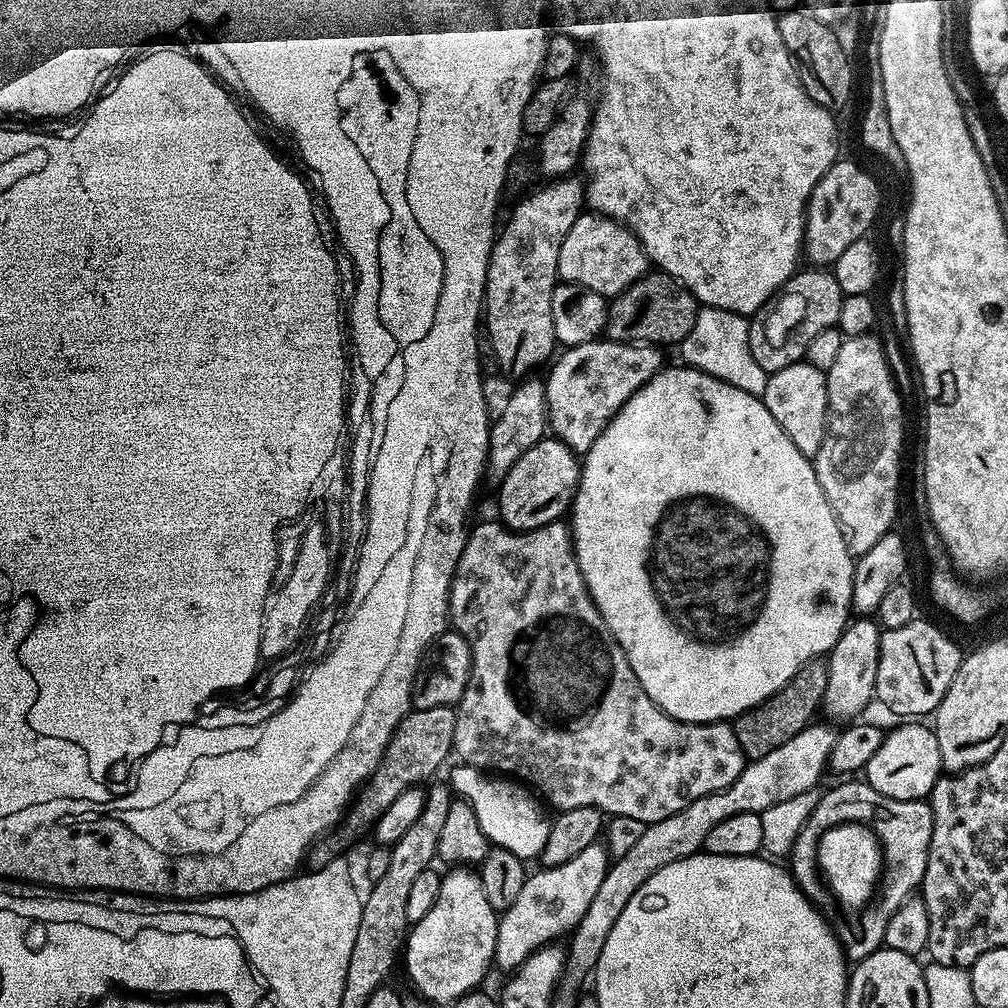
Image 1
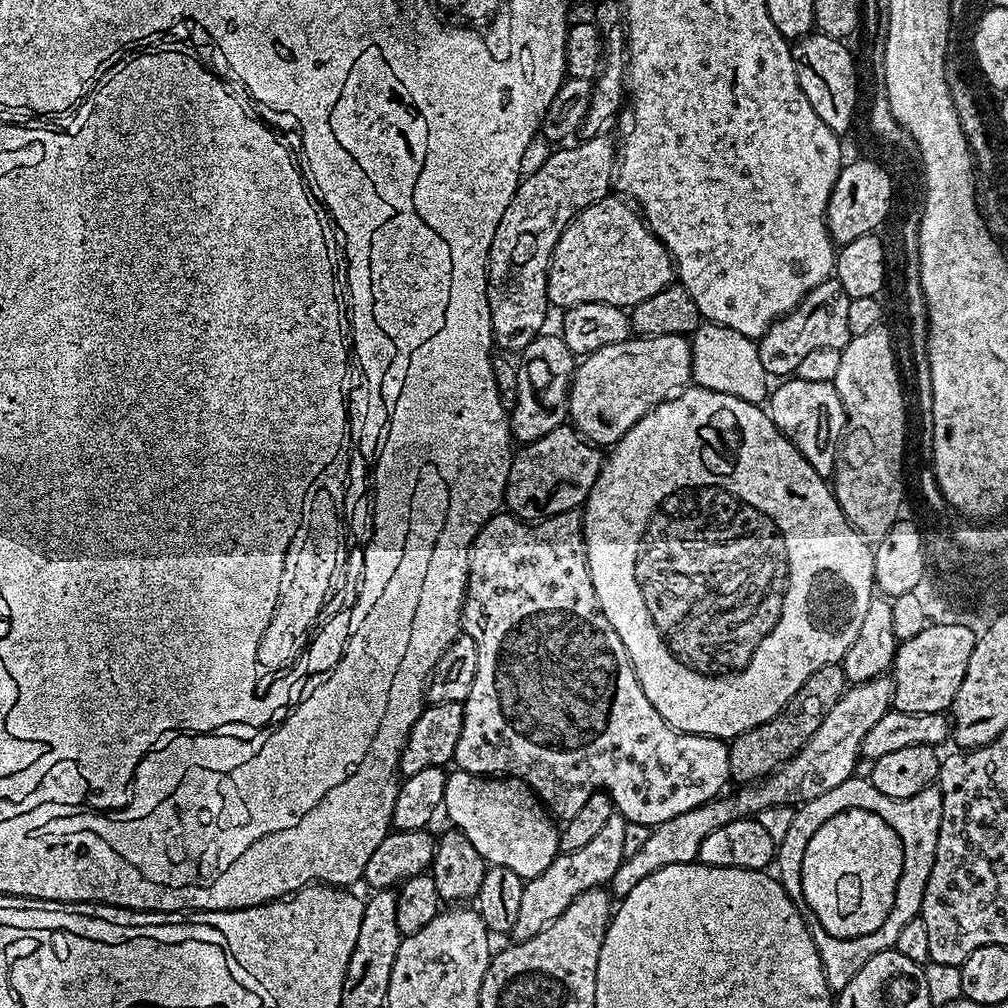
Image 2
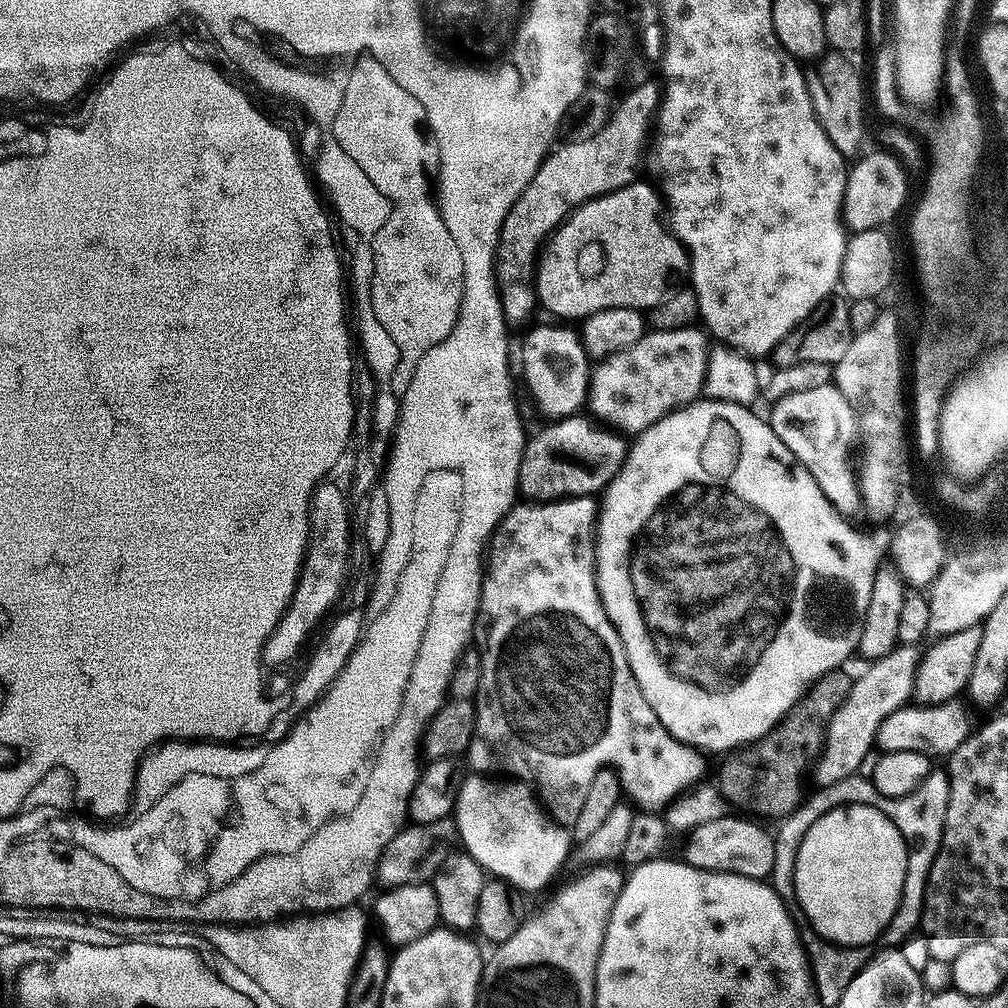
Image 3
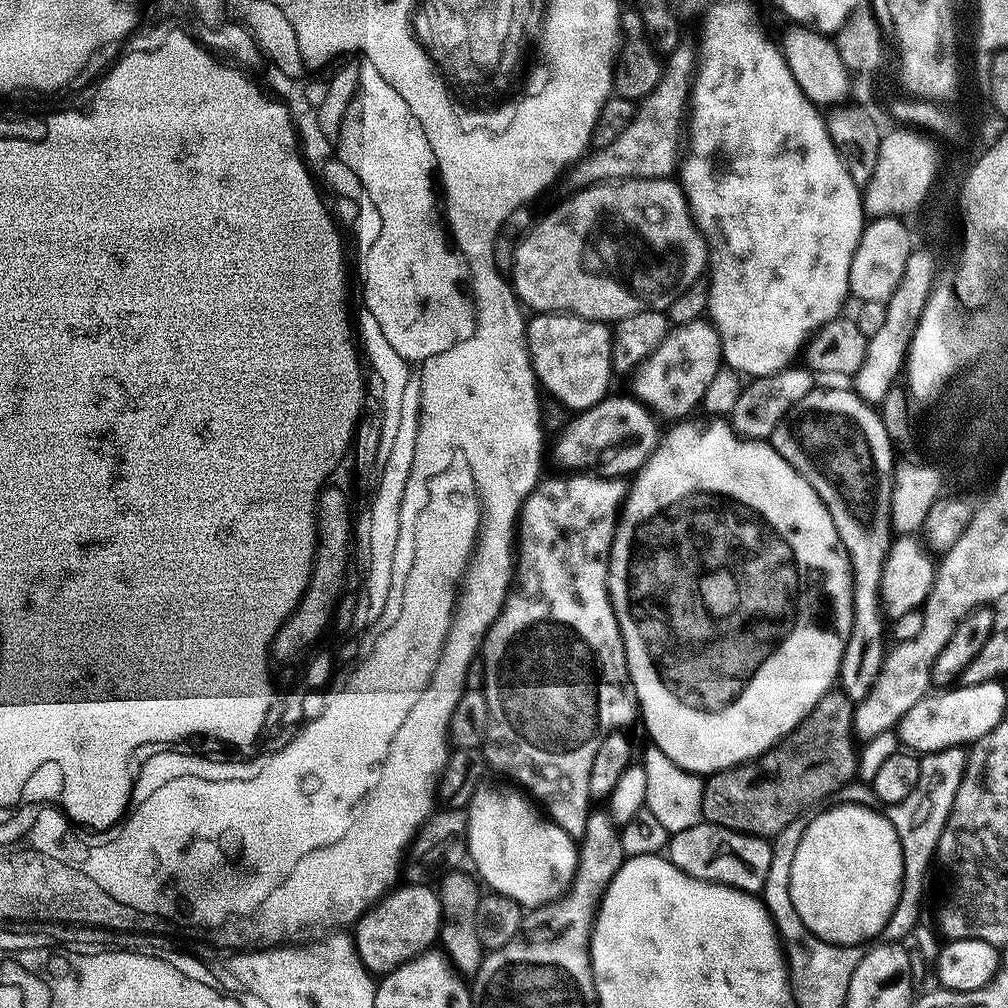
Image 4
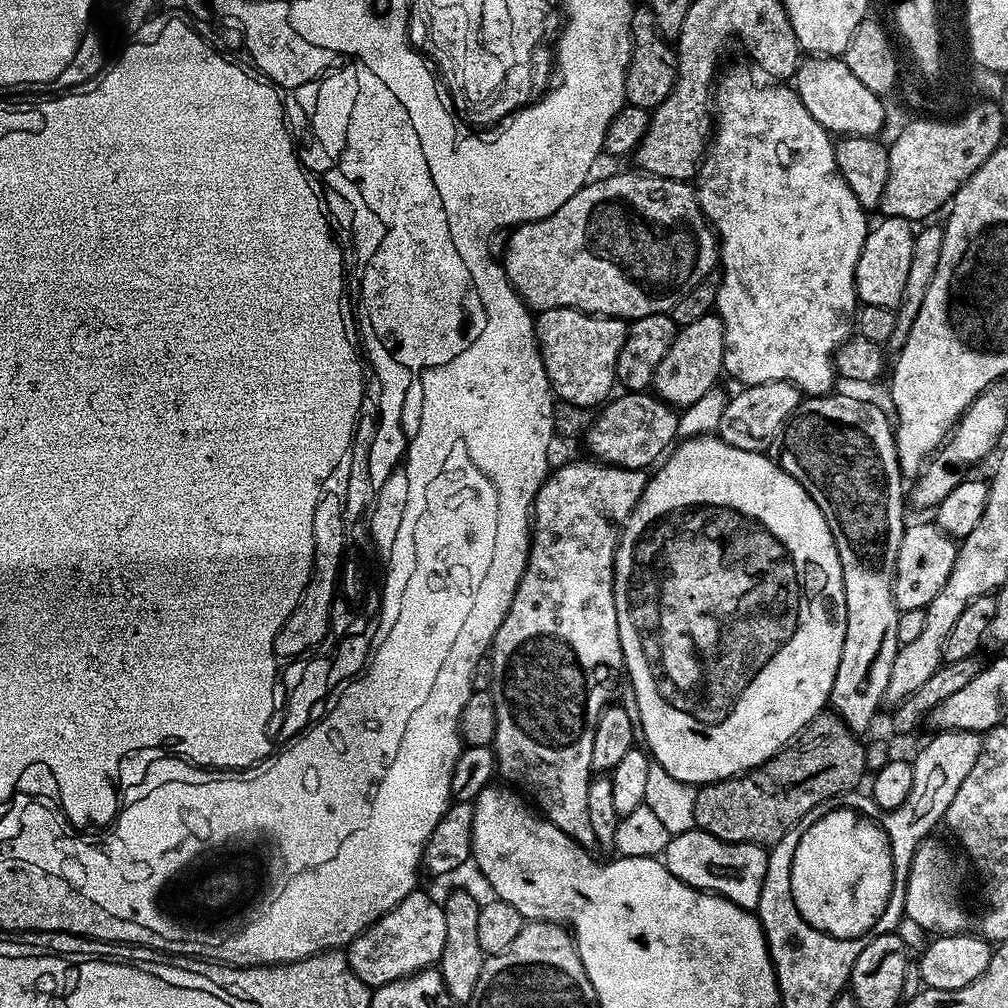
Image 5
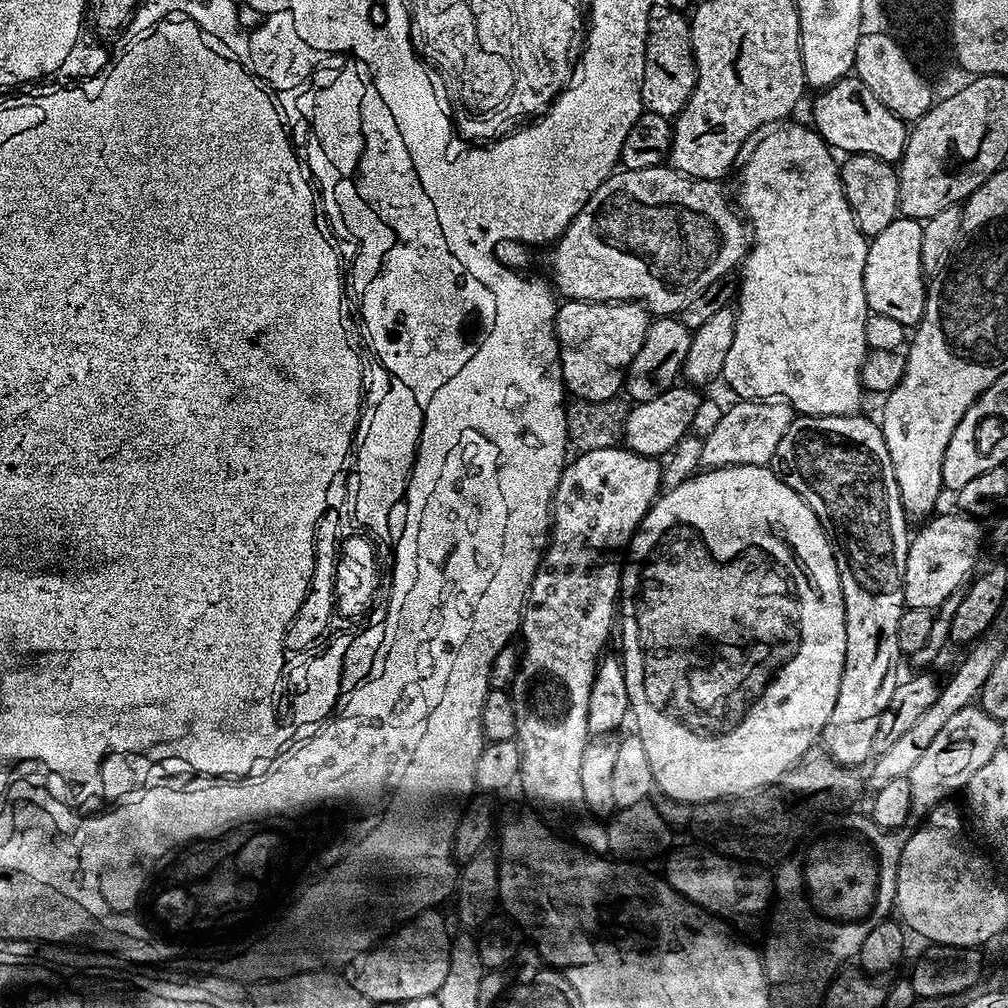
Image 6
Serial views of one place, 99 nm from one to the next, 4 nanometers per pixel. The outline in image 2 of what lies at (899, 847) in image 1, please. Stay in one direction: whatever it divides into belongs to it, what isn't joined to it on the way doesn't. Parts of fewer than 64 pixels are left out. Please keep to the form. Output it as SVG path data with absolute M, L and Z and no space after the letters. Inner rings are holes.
M853 778L842 782L842 786L834 786L834 790L822 794L822 798L807 800L795 809L789 829L786 830L786 836L778 843L778 855L774 860L775 867L780 867L780 873L778 873L780 885L784 887L784 893L791 900L797 897L795 886L799 877L800 848L804 848L804 840L808 840L812 829L816 828L821 820L828 819L828 816L839 811L840 808L847 807L848 804L876 809L887 817L888 823L892 824L896 831L900 832L905 845L905 871L904 876L900 878L900 892L896 892L896 904L888 909L884 928L880 928L880 932L876 932L872 940L852 940L852 944L828 944L828 936L812 936L812 941L816 944L820 961L824 967L826 982L836 994L846 987L850 978L854 978L854 974L858 974L858 970L862 970L862 966L866 966L870 958L874 958L874 954L895 949L899 935L906 924L919 917L922 894L926 890L926 882L934 866L934 854L938 846L938 830L942 818L942 798L940 789L936 786L923 788L921 792L910 798L895 800L879 792L873 786L871 779Z

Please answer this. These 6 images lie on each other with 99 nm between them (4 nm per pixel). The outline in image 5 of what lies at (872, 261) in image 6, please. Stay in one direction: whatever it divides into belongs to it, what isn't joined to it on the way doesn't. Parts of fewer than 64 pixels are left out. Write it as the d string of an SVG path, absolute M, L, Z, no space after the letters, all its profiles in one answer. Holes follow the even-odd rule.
M890 216L881 219L881 224L869 231L864 239L864 245L860 251L860 257L856 263L856 294L860 304L870 306L886 306L887 308L899 309L900 301L904 299L906 290L906 274L910 274L910 258L914 250L914 228L909 221L900 216Z

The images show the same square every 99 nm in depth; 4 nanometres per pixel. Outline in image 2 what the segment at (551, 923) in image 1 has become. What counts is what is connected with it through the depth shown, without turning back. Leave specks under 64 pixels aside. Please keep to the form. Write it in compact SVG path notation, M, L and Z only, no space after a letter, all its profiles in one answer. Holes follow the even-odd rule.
M613 814L610 822L602 826L602 831L586 846L578 850L560 852L553 855L550 866L542 870L532 880L524 881L522 902L518 909L518 919L515 920L510 936L513 941L528 940L534 934L546 930L554 918L558 918L574 902L591 888L601 888L611 885L614 874L618 874L618 866L624 860L626 850L626 826L628 821L619 814Z

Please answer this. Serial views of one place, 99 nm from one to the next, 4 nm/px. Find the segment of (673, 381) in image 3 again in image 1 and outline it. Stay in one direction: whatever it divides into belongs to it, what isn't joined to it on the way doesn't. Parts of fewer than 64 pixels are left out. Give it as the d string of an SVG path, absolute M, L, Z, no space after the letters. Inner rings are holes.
M597 338L565 347L561 352L551 361L544 383L548 426L555 439L570 446L572 452L583 454L594 446L620 407L660 371L661 349L654 344L621 344L618 340Z

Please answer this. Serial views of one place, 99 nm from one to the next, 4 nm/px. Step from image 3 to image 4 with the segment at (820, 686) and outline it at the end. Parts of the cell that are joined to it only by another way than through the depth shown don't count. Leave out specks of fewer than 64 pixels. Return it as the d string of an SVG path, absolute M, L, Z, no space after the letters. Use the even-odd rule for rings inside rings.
M843 690L827 692L817 702L814 710L788 737L779 740L767 752L751 762L737 764L734 768L724 768L711 773L704 783L703 819L709 824L726 826L735 832L745 832L751 836L775 838L786 826L790 826L805 812L813 811L821 802L827 801L832 793L846 784L853 783L856 772L856 750L852 746L854 729L852 714L854 701Z

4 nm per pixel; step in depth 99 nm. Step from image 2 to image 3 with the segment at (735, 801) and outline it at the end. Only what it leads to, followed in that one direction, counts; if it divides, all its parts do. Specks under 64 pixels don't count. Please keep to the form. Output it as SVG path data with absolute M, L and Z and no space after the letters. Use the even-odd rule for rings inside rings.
M900 644L890 654L873 659L869 663L872 665L860 677L857 675L853 679L850 694L834 714L828 727L828 737L824 740L824 751L818 761L821 785L837 784L861 771L868 751L873 751L882 722L913 699L916 667L920 664L921 655L917 645Z

